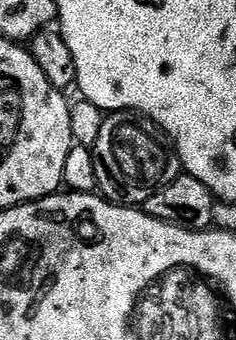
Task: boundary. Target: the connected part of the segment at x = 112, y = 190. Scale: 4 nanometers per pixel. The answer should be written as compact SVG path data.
M135 111L106 114L93 156L97 191L108 203L116 203L118 207L140 208L148 199L155 197L160 187L175 181L183 171L172 139L147 116Z

